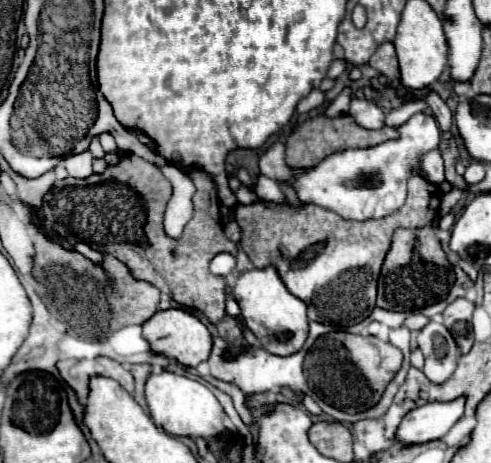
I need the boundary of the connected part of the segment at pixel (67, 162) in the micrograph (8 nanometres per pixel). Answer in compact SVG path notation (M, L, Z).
M87 149L87 151L77 153L77 155L67 155L67 157L63 159L63 165L65 165L65 169L67 169L67 173L69 173L71 177L85 179L85 177L89 177L89 175L93 173L93 169L91 169L91 159L93 159L93 155L91 155L91 151Z

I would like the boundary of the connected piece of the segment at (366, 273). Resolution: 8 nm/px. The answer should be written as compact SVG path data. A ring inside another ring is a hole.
M411 173L409 195L405 205L383 219L371 219L365 223L347 221L341 215L301 203L293 185L281 181L281 191L289 203L257 201L251 205L235 207L235 221L241 227L241 247L249 255L255 267L273 263L293 295L307 303L307 315L313 321L347 329L361 323L375 309L377 279L385 255L391 247L391 237L399 227L431 225L439 213L441 193L425 177ZM279 247L285 247L289 257L281 255Z

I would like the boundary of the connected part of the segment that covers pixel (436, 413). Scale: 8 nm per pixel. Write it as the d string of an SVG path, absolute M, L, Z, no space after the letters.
M457 397L445 403L425 403L409 411L397 429L397 439L401 443L425 443L441 439L463 417L465 399L467 397Z

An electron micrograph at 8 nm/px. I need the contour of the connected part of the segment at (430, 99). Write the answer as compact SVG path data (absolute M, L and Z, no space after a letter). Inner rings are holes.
M429 91L427 97L425 97L425 101L427 101L427 105L431 107L431 111L433 111L435 119L437 119L437 123L439 123L439 127L441 127L441 131L443 131L443 137L449 139L449 137L451 137L449 129L451 129L451 121L453 121L451 109L447 107L447 103L445 103L435 91Z

